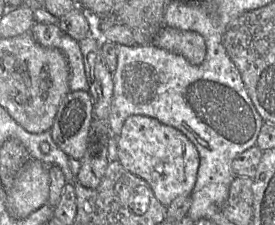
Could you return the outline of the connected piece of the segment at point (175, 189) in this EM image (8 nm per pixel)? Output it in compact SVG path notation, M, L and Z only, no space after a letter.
M145 115L129 116L118 136L117 156L128 172L145 180L156 199L168 207L177 197L191 195L199 169L195 145L178 129Z

